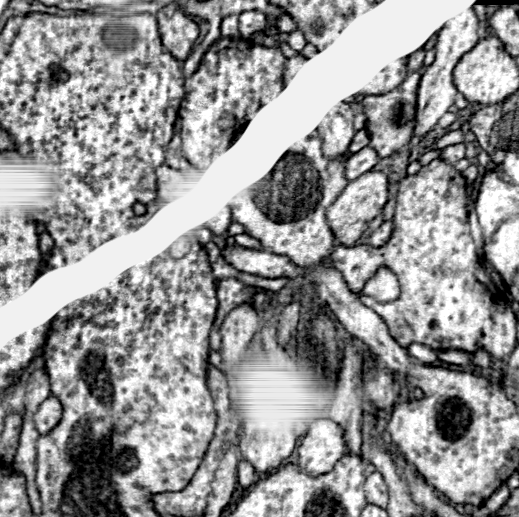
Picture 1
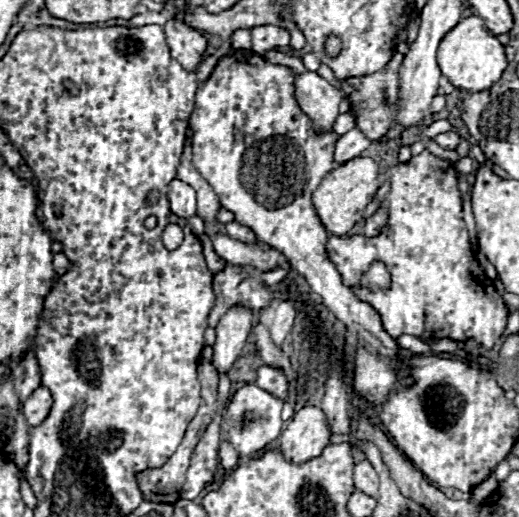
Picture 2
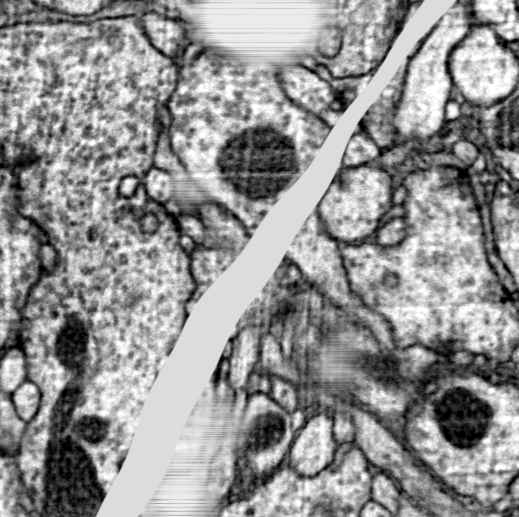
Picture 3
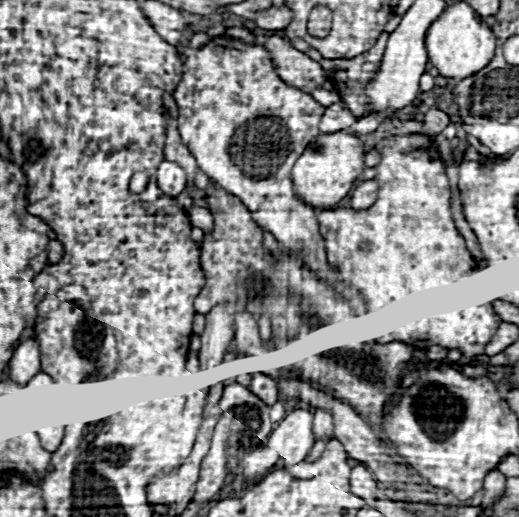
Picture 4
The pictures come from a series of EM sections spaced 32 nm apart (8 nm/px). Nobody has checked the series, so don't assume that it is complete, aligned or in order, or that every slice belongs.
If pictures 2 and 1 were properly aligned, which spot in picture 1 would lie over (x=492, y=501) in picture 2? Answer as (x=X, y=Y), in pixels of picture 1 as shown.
(x=503, y=515)

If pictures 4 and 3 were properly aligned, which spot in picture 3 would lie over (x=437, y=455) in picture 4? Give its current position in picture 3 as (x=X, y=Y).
(x=462, y=462)

